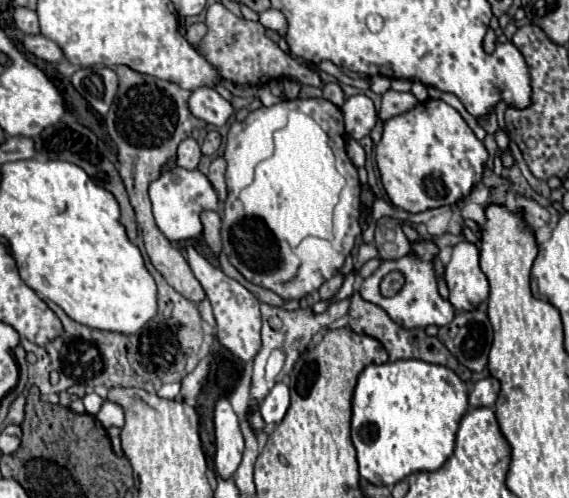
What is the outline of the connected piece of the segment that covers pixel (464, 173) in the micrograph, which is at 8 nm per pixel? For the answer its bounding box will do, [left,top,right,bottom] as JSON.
[375,98,489,214]

